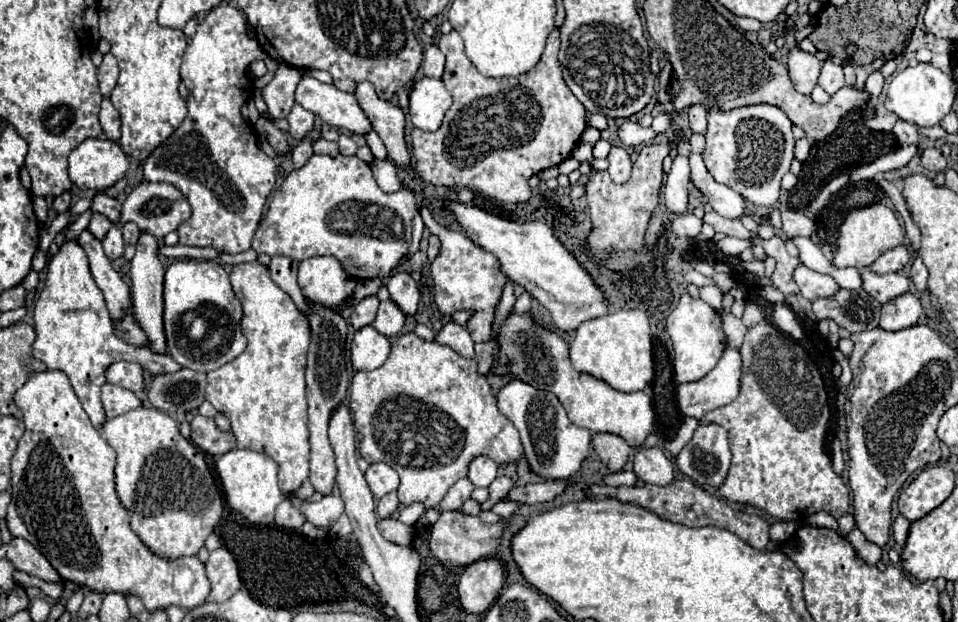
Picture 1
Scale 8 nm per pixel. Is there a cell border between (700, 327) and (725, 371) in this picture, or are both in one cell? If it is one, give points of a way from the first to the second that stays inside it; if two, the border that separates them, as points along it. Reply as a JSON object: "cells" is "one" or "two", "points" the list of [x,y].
{"cells":"two","points":[[677,384],[696,382],[696,380],[704,378],[712,368],[716,367],[727,347]]}

